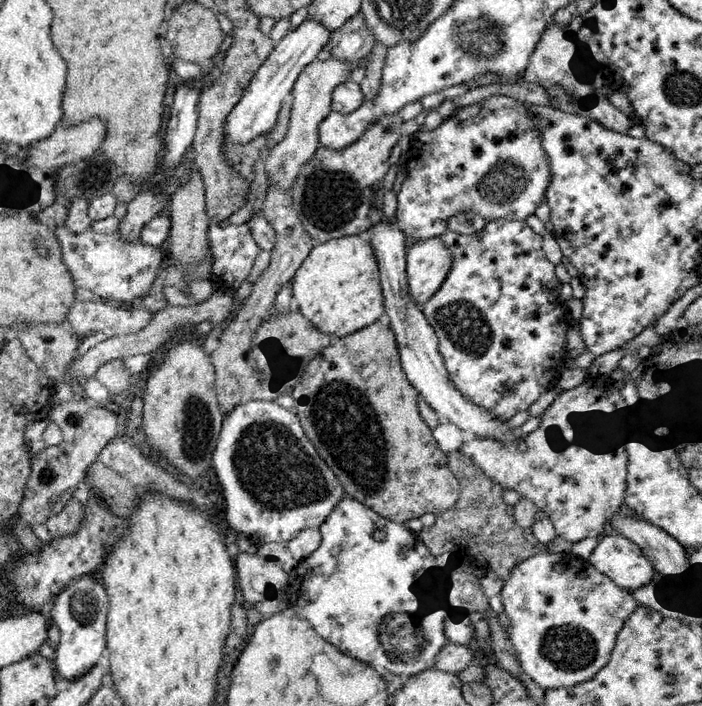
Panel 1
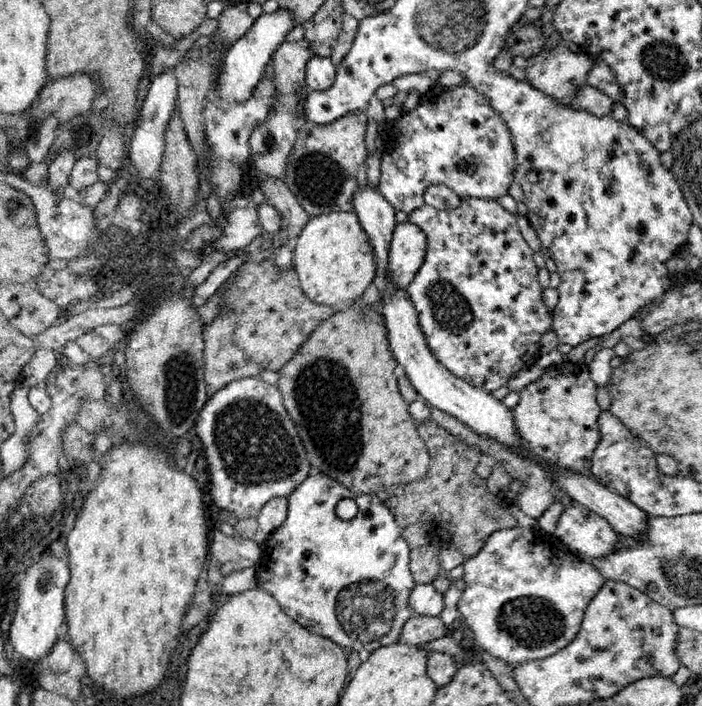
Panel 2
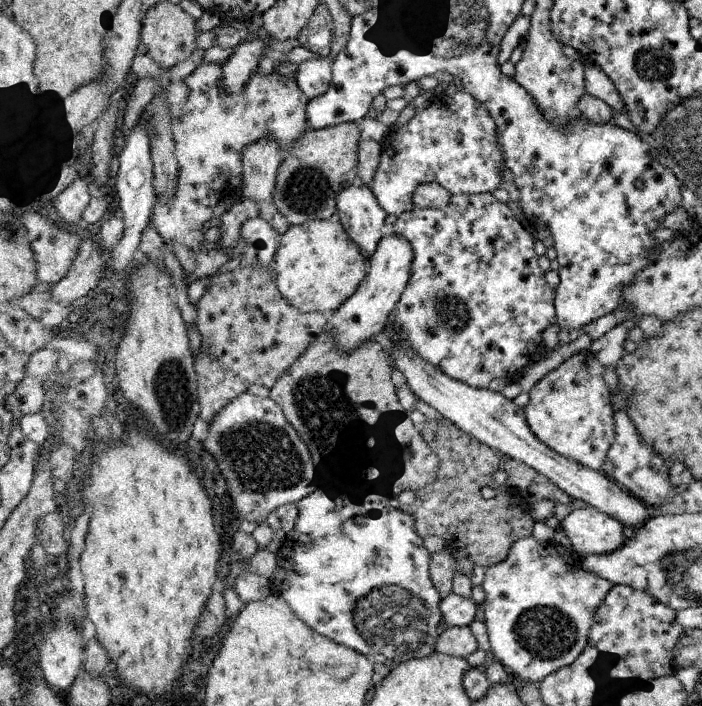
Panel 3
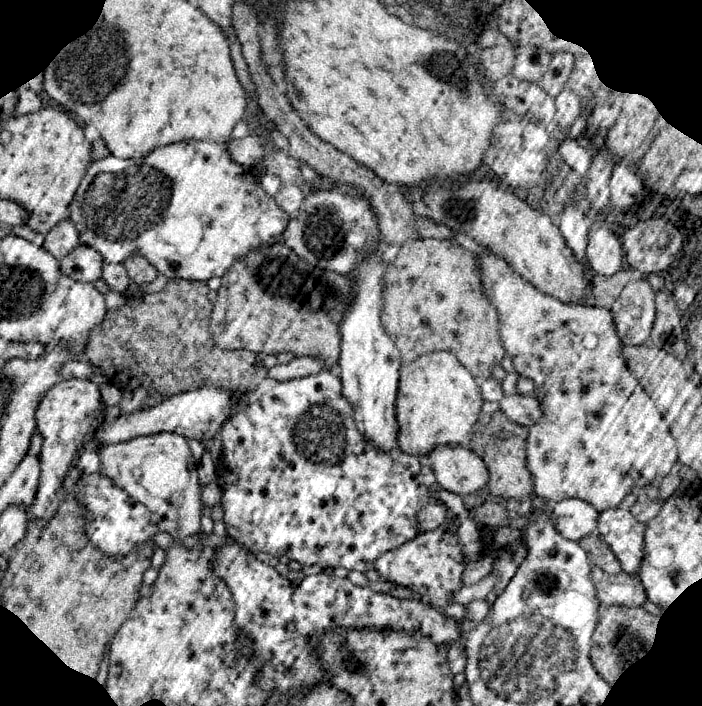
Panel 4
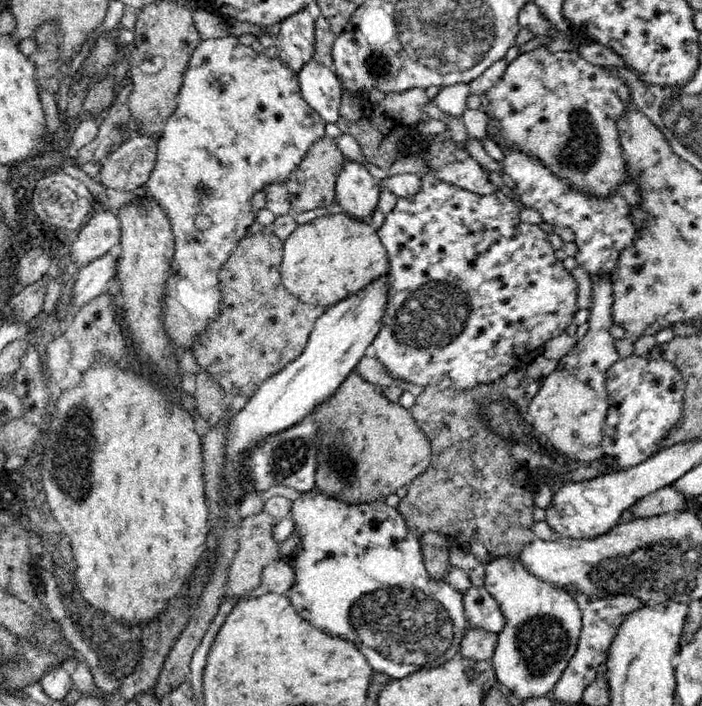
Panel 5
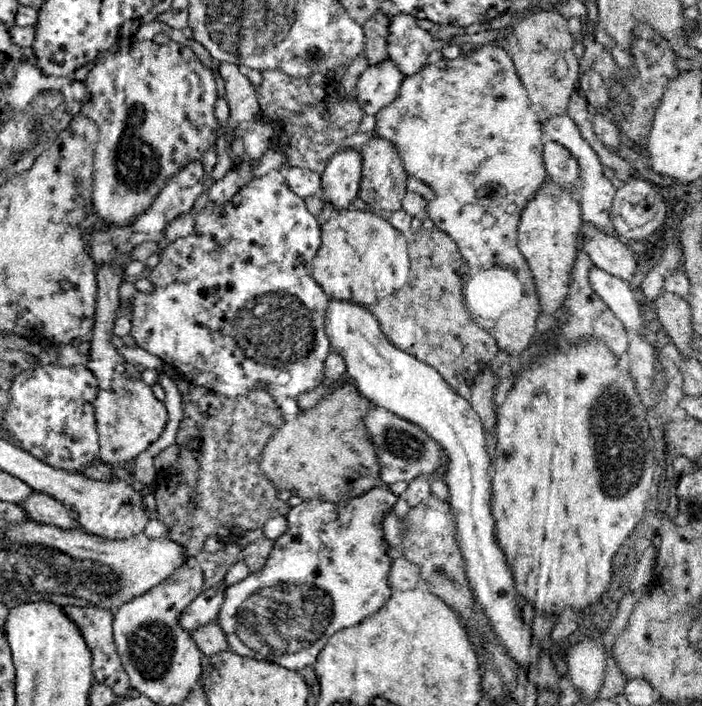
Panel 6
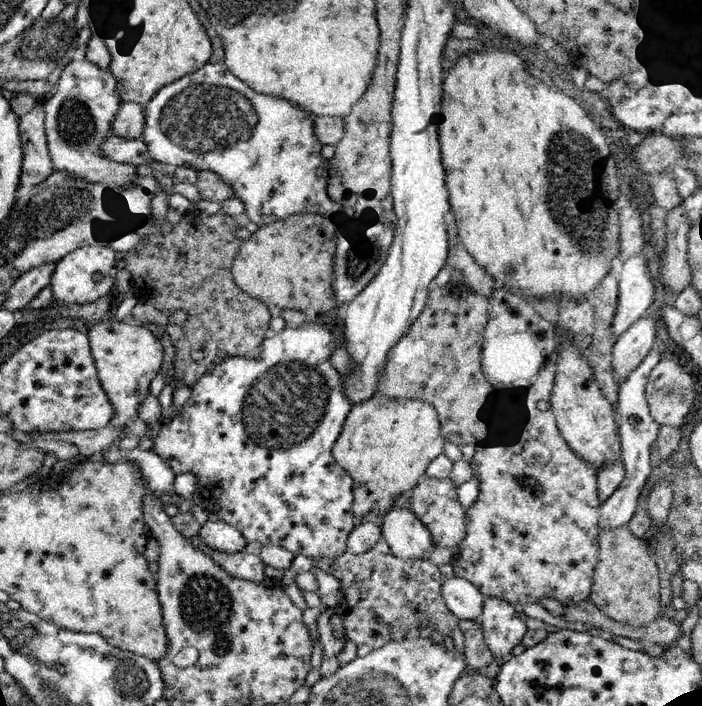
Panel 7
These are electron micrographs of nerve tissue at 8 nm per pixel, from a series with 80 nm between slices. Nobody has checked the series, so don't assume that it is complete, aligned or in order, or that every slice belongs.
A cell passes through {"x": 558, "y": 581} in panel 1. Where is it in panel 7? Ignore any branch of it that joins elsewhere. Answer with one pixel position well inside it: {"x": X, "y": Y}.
{"x": 79, "y": 114}

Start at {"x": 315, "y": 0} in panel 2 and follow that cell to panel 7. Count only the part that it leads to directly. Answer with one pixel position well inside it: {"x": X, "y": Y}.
{"x": 504, "y": 630}

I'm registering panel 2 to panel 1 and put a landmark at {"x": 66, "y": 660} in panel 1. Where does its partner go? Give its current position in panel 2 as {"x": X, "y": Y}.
{"x": 23, "y": 632}

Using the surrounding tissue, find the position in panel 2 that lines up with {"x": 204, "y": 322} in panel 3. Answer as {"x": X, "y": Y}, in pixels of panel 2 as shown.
{"x": 221, "y": 308}

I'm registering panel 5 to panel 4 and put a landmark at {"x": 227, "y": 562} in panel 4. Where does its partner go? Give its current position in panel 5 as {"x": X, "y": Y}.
{"x": 601, "y": 289}

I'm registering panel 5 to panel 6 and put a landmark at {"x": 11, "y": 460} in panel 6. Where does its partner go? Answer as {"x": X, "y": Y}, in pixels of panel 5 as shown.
{"x": 684, "y": 457}

